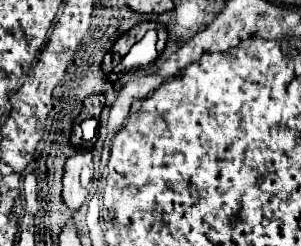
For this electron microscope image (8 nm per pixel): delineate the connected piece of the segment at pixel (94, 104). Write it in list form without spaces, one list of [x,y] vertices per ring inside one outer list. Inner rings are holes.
[[[90,95],[90,97],[86,97],[84,99],[84,109],[80,111],[80,115],[76,117],[76,123],[82,123],[84,119],[88,119],[88,117],[94,117],[94,119],[98,119],[100,117],[100,111],[102,111],[102,101],[104,100],[104,96],[100,95]]]

